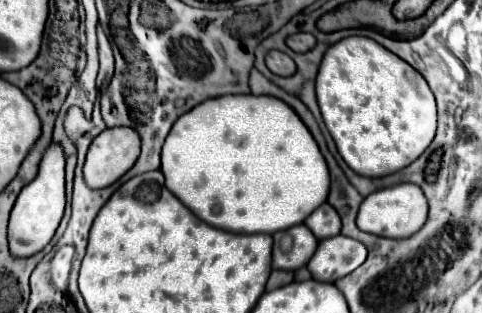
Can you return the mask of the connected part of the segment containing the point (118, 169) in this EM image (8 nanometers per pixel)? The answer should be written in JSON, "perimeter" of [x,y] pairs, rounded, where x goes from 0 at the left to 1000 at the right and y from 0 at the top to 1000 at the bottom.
{"perimeter":[[[230,406],[205,425],[185,482],[172,534],[176,578],[189,604],[214,604],[234,591],[259,559],[284,514],[293,482],[293,444],[272,406]]]}

